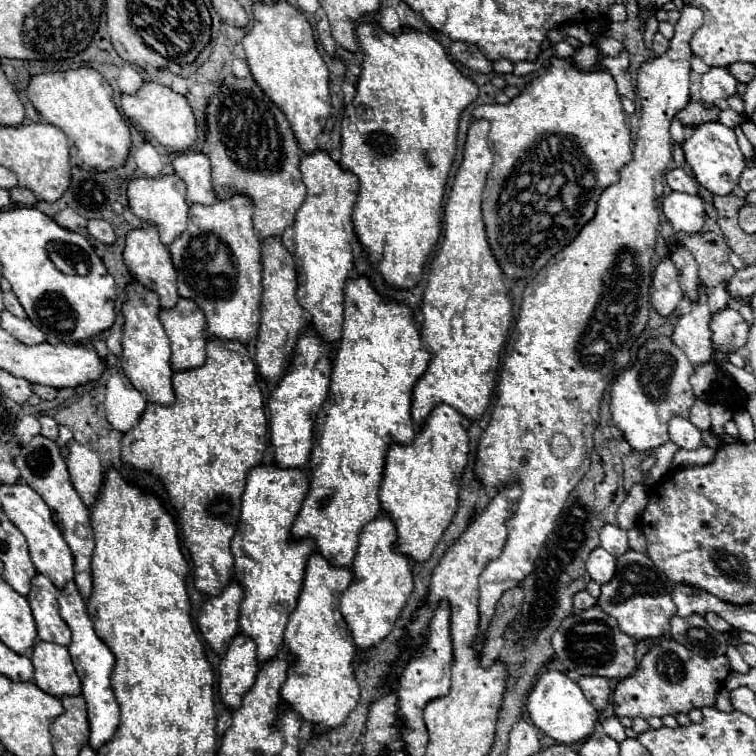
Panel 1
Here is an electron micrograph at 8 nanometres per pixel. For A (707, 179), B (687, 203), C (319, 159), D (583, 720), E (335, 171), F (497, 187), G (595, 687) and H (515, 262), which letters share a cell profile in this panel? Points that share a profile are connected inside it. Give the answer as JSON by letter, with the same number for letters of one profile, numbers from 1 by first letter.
{"A":1,"B":2,"C":3,"D":4,"E":3,"F":5,"G":6,"H":5}

